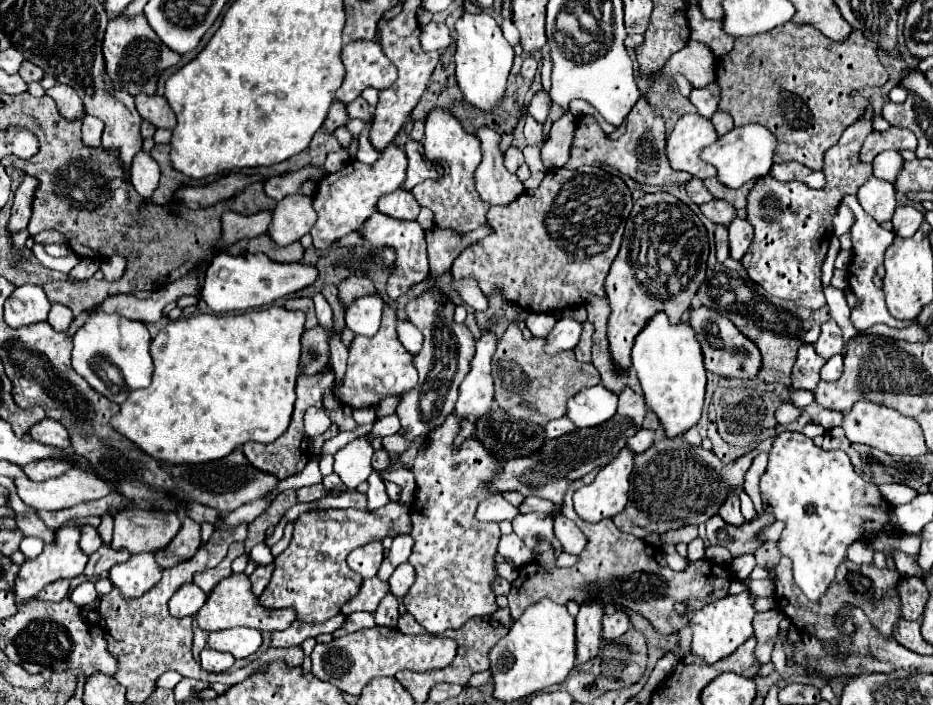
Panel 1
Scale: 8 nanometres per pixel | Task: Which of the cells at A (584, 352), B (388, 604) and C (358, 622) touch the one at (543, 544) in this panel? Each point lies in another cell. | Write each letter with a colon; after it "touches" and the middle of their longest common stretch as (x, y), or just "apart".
A: apart
B: apart
C: apart

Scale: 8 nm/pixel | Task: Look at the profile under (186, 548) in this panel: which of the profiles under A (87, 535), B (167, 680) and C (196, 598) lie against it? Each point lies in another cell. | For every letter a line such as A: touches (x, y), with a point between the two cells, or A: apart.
A: apart
B: apart
C: apart

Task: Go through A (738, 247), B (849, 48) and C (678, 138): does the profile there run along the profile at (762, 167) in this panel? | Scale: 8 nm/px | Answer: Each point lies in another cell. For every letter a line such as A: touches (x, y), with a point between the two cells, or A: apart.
A: apart
B: touches (767, 129)
C: touches (707, 161)

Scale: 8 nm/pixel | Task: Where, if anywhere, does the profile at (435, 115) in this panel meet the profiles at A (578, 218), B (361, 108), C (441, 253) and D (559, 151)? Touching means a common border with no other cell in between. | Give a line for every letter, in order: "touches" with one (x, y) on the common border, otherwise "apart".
A: touches (486, 216)
B: apart
C: touches (453, 229)
D: apart

